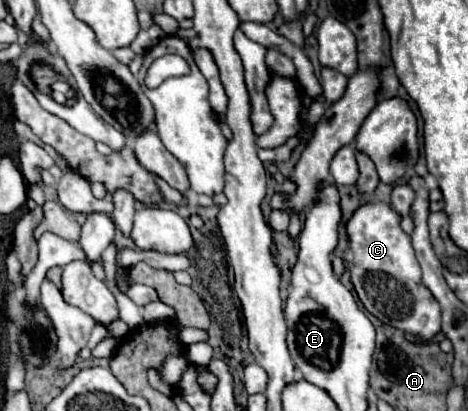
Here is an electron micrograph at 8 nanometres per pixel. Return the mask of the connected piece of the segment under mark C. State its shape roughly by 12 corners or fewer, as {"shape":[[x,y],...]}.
{"shape":[[382,201],[346,223],[364,309],[422,339],[440,307]]}

